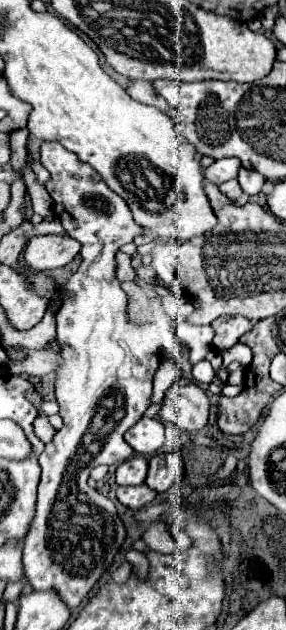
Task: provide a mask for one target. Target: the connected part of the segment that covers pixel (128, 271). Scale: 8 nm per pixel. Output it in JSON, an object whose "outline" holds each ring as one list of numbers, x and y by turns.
{"outline":[[123,251,117,253,117,279,119,281,133,281,135,279,131,257,127,253,123,253]]}

